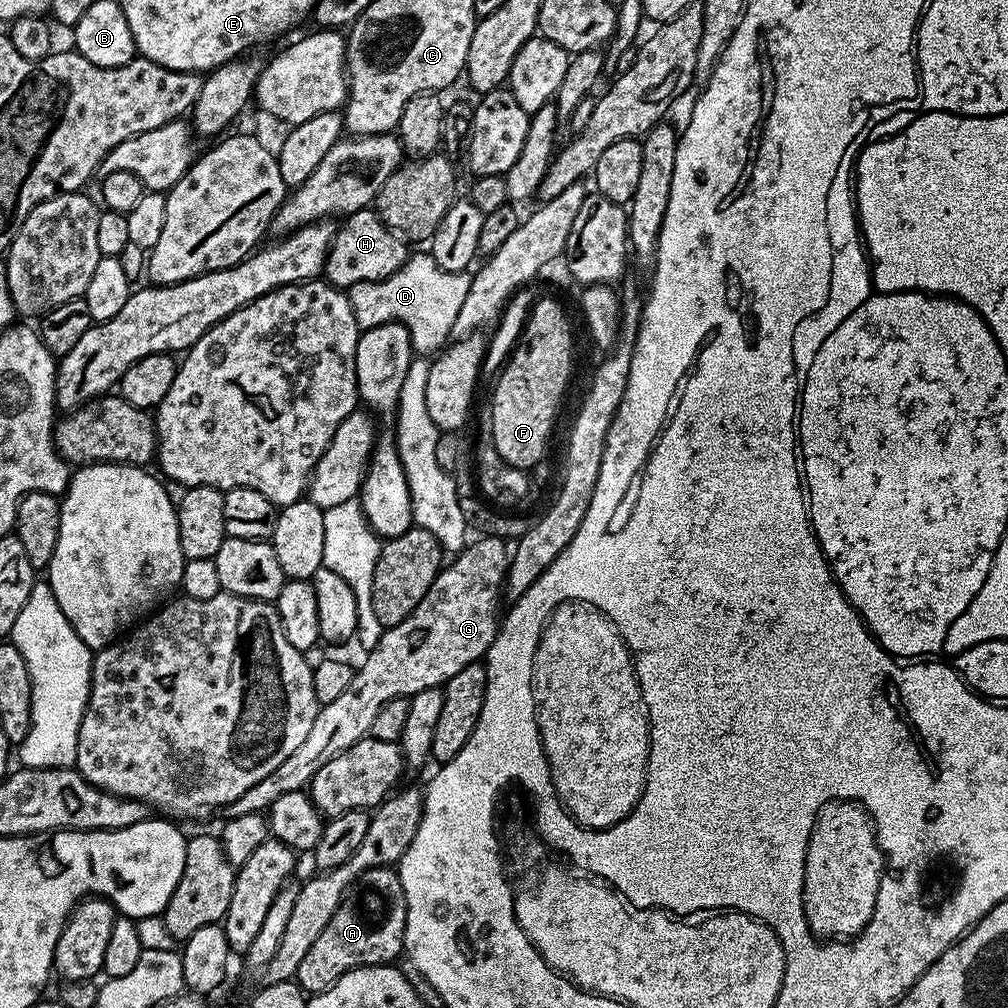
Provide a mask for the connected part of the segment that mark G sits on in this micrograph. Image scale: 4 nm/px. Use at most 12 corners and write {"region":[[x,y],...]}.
{"region":[[481,535],[323,705],[302,746],[222,809],[264,814],[372,731],[390,698],[483,661],[510,548]]}

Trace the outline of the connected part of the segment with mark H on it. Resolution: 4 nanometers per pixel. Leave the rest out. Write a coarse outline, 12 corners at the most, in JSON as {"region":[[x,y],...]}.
{"region":[[371,207],[335,229],[322,273],[335,288],[385,280],[409,245]]}

